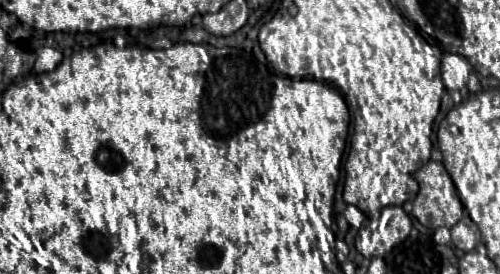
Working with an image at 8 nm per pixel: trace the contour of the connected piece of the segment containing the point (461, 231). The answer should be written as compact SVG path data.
M459 222L451 228L451 238L453 238L453 246L457 246L461 252L471 252L479 244L477 230L473 228L473 224L465 224L465 222Z

